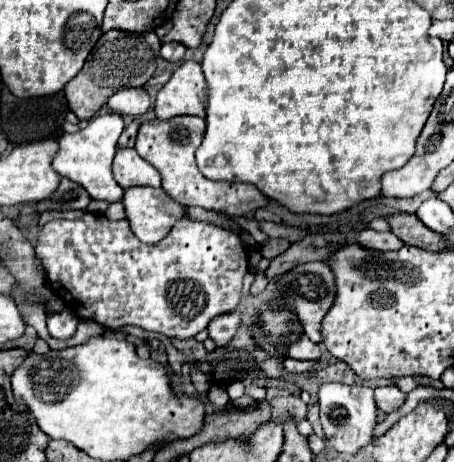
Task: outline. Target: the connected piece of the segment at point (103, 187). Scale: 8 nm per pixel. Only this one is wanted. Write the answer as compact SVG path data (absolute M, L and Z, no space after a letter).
M103 114L93 118L77 134L63 134L59 138L59 150L53 158L53 170L73 182L79 182L93 200L119 202L123 198L123 188L115 182L111 174L111 162L121 132L123 132L123 118L119 114Z

